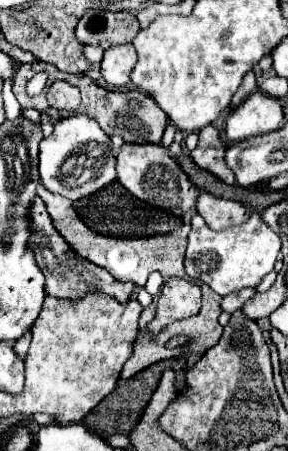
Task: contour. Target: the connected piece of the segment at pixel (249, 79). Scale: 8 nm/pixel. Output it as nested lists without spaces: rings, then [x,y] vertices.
[[[249,71],[245,77],[243,77],[243,83],[241,83],[241,87],[239,87],[239,91],[233,95],[233,99],[231,99],[231,109],[235,109],[241,101],[245,101],[251,93],[255,93],[257,91],[257,77],[255,77],[255,73],[253,71]]]

